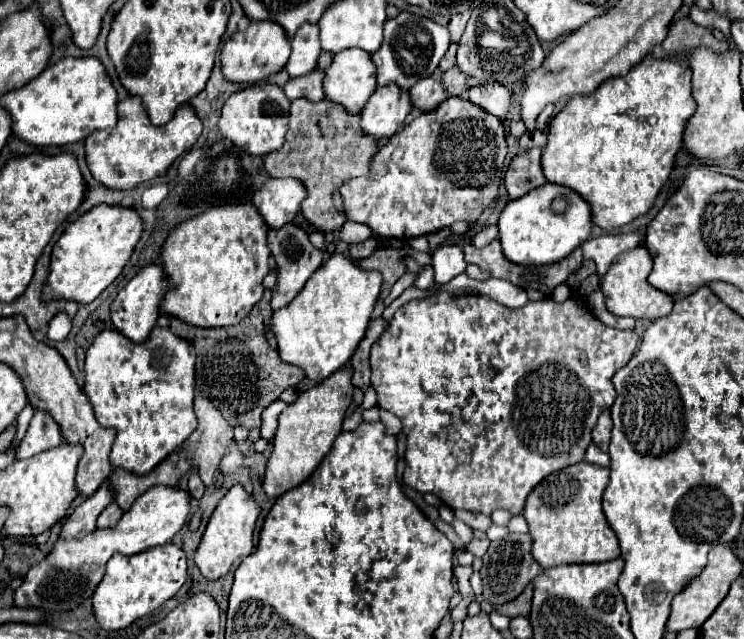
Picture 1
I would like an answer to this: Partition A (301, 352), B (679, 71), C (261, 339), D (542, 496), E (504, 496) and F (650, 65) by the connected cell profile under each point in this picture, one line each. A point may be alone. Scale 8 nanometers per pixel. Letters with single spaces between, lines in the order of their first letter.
A
B F
C
D
E

